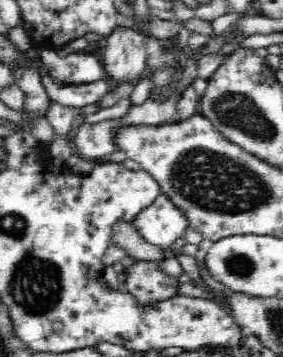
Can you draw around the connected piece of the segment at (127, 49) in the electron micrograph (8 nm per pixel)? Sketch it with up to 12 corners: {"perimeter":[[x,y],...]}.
{"perimeter":[[116,26],[103,68],[115,83],[137,83],[146,68],[143,36]]}

